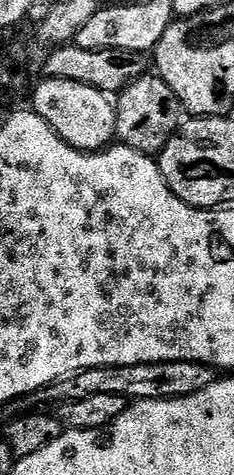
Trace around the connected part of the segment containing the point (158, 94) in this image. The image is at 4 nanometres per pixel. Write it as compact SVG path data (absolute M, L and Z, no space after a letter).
M146 75L135 79L115 97L117 118L116 140L140 153L156 155L161 152L171 135L176 133L177 126L183 120L183 110L179 99L156 75Z

